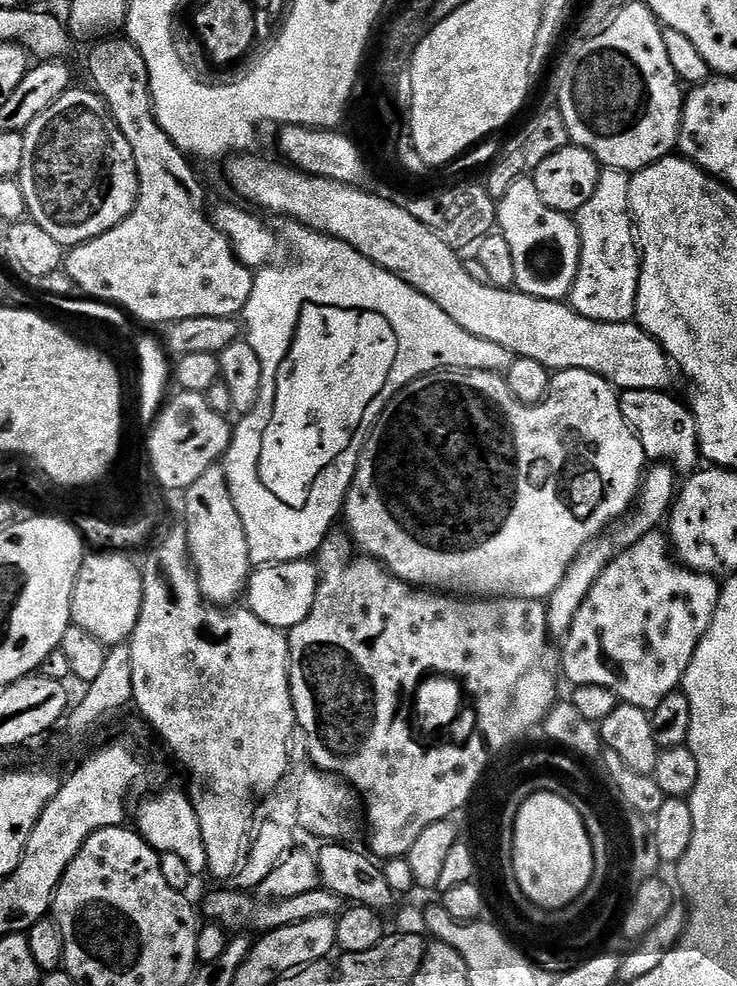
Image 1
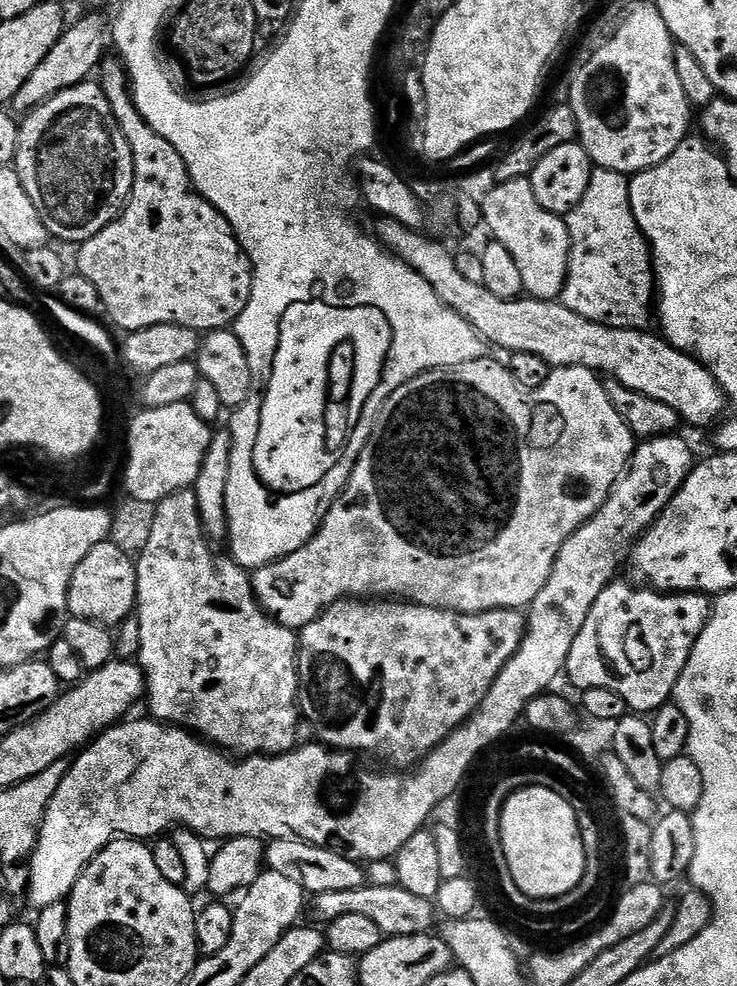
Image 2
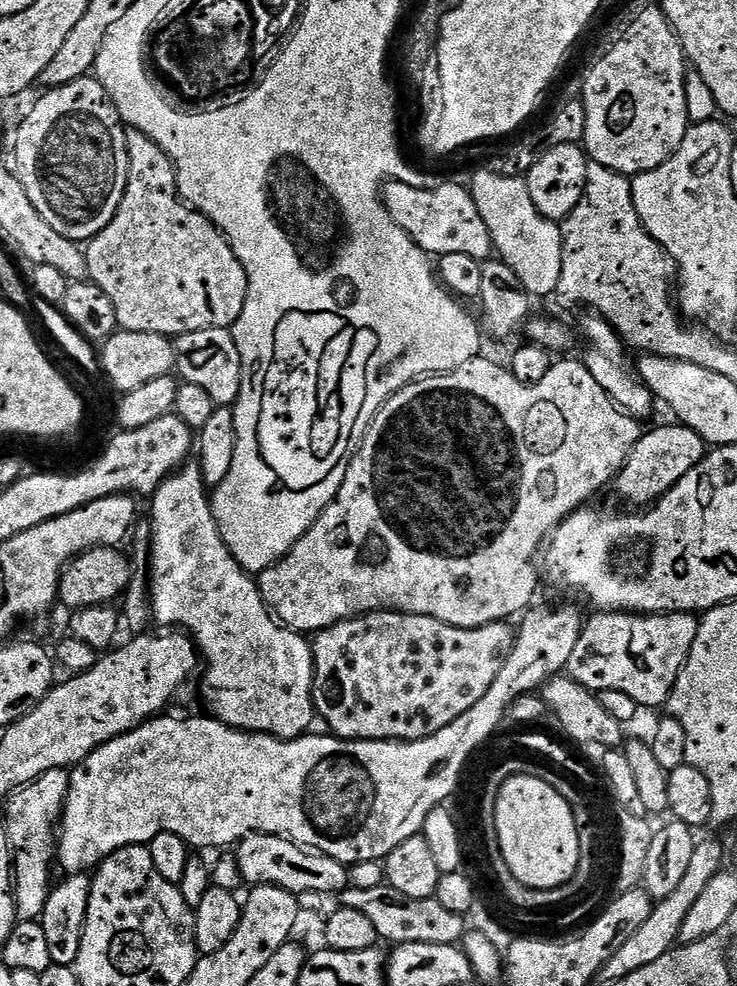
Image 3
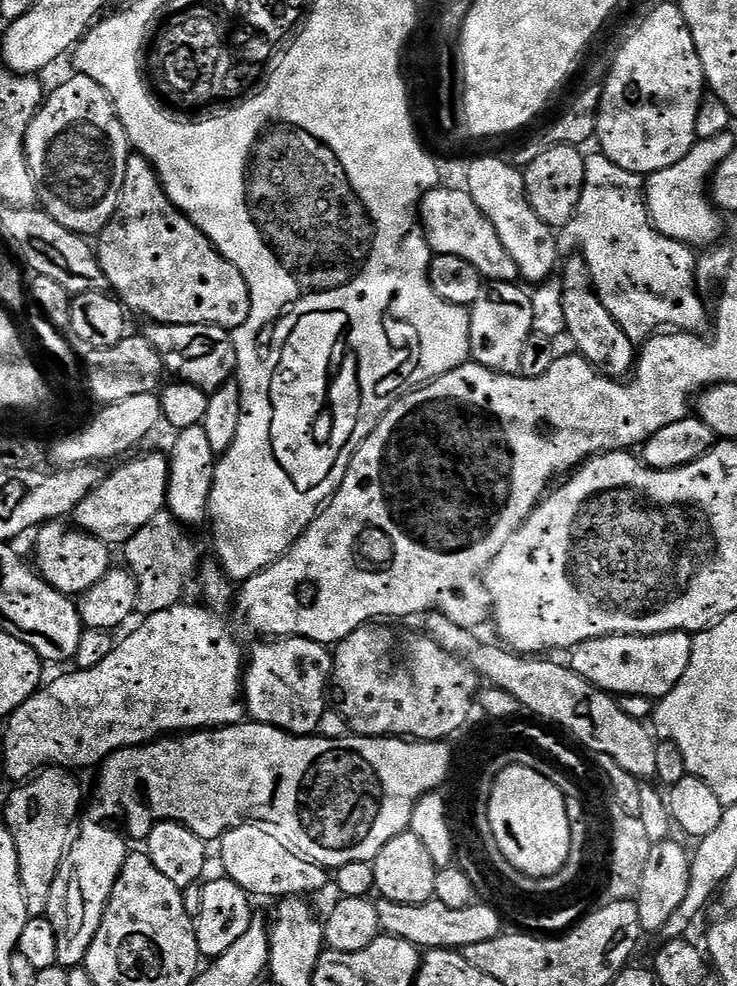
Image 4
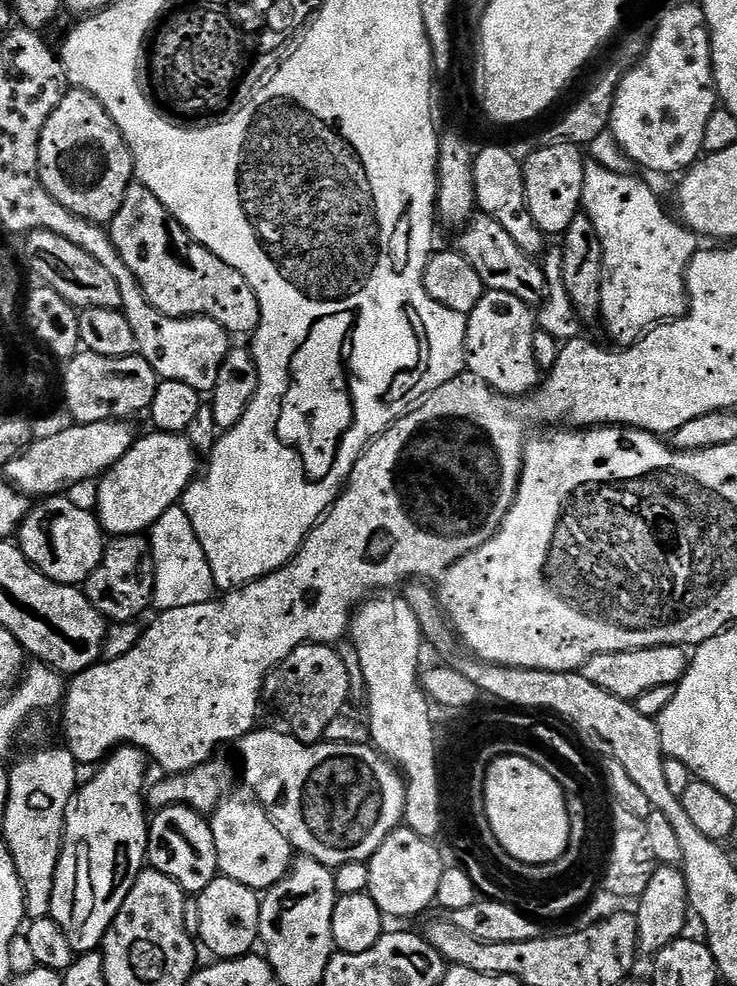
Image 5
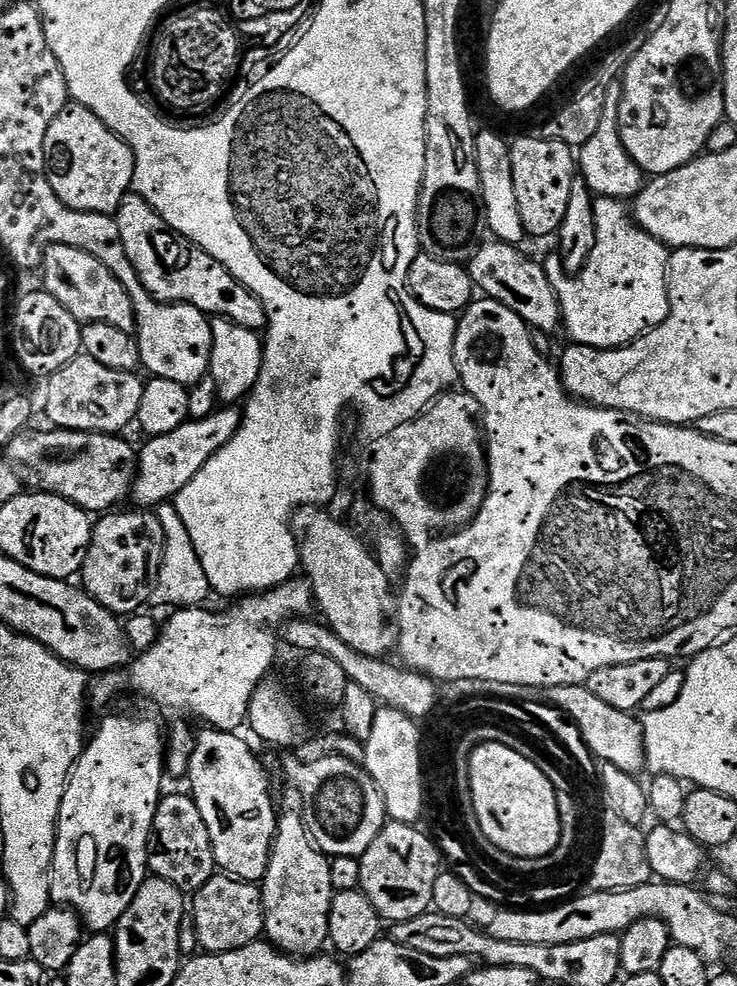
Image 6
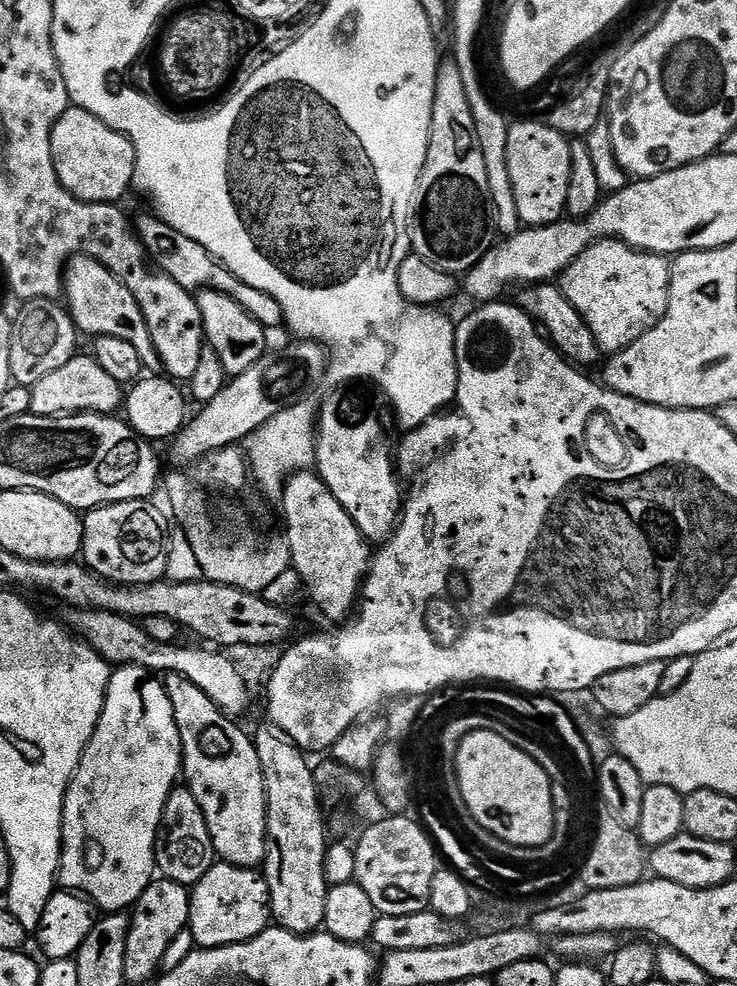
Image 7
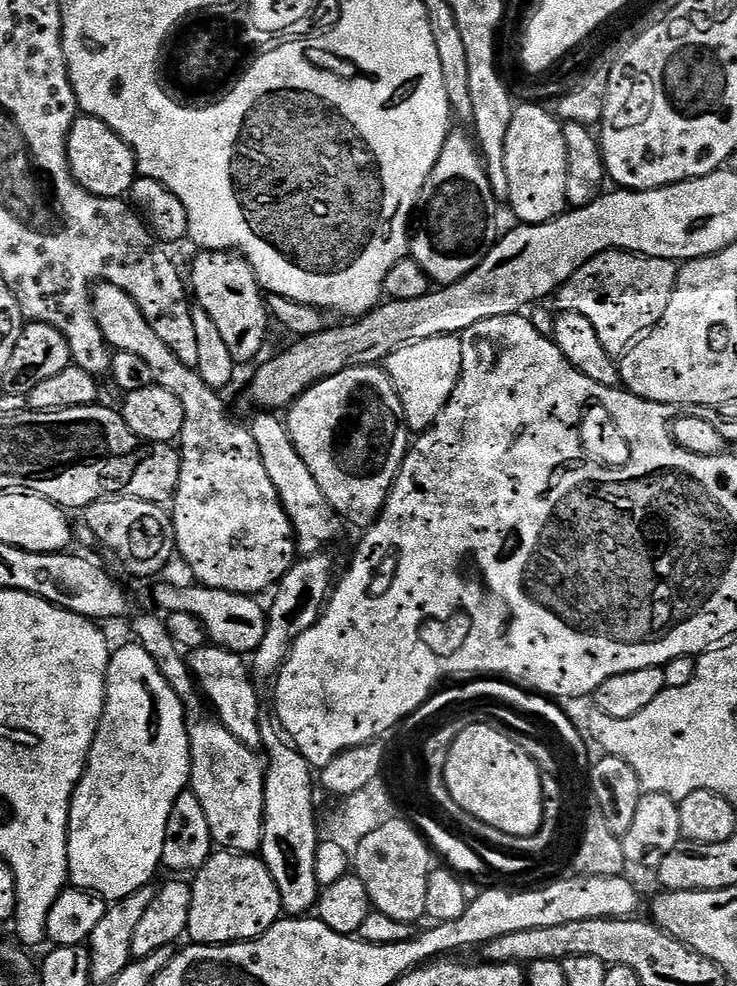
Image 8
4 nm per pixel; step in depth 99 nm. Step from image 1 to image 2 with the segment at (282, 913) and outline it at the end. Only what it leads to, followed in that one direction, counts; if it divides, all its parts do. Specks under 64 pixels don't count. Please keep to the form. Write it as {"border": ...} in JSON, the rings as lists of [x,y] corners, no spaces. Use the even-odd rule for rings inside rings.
{"border":[[[368,884],[354,890],[326,890],[315,893],[316,912],[331,922],[334,918],[342,918],[342,914],[362,914],[378,926],[385,937],[390,936],[423,936],[433,931],[432,923],[438,920],[438,909],[433,901],[418,898],[418,894],[410,894],[410,890],[394,886],[374,886]]]}

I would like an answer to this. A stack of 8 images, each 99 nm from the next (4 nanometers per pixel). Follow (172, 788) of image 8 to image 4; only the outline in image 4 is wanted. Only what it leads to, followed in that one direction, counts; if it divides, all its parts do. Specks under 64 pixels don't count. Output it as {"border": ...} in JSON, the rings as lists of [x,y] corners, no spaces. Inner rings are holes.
{"border":[[[88,824],[78,836],[79,832],[56,871],[46,913],[50,926],[54,926],[54,938],[58,938],[57,965],[69,970],[83,965],[90,942],[94,942],[94,934],[98,934],[100,914],[106,903],[102,894],[114,890],[114,882],[118,882],[118,874],[130,851],[129,841],[104,824]]]}

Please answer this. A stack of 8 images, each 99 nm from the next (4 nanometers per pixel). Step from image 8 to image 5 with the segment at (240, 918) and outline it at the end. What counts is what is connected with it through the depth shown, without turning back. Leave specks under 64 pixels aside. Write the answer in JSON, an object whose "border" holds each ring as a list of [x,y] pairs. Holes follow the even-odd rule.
{"border":[[[217,875],[216,880],[198,894],[199,943],[203,947],[205,944],[213,952],[213,957],[221,960],[237,960],[239,956],[249,955],[255,949],[252,947],[257,947],[260,938],[260,902],[257,889],[242,886],[242,882],[234,882],[226,875]]]}

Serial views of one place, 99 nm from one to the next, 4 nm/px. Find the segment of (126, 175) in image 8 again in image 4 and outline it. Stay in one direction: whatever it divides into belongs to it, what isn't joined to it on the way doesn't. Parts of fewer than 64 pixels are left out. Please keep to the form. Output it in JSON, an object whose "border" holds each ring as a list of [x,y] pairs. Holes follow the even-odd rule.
{"border":[[[72,74],[65,84],[58,85],[53,92],[51,89],[26,134],[26,158],[34,178],[39,207],[47,216],[54,218],[54,222],[85,238],[99,234],[116,213],[129,155],[128,135],[118,118],[114,102],[106,90],[102,90],[102,86],[98,86],[98,82],[89,76]]]}

